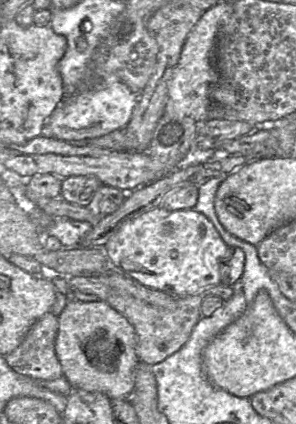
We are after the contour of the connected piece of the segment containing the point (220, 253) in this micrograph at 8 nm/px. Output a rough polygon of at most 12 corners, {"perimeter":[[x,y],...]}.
{"perimeter":[[153,208],[104,245],[143,286],[220,283],[230,247],[194,209]]}

